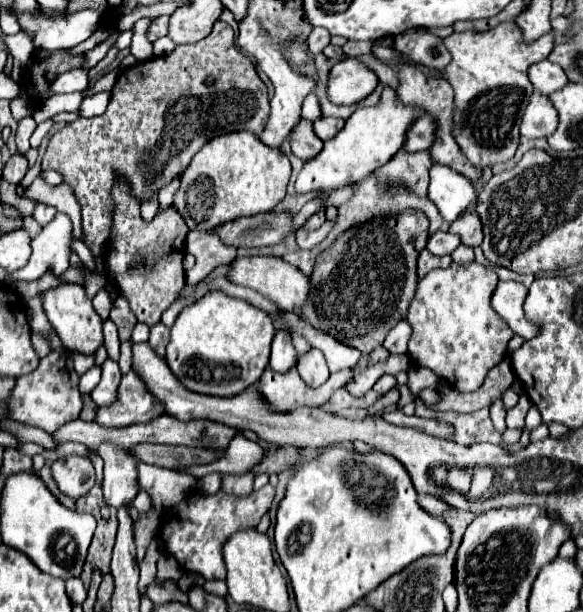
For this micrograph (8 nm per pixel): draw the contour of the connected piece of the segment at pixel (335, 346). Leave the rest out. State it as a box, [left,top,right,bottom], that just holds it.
[282,312,362,372]

